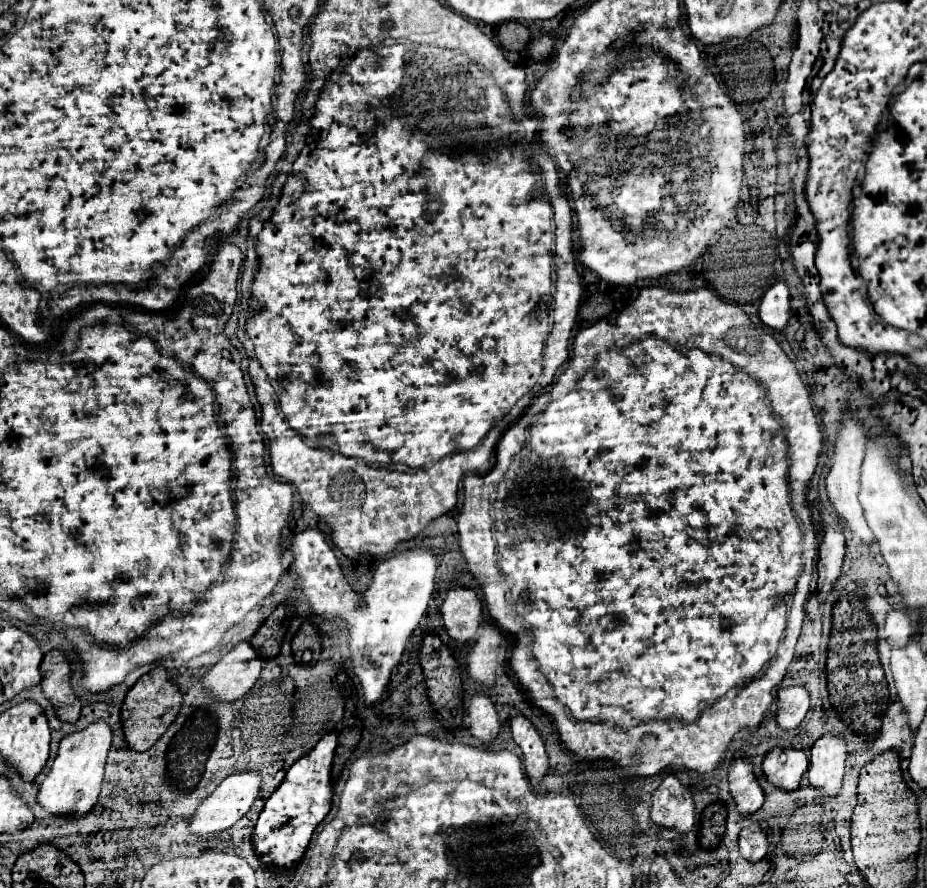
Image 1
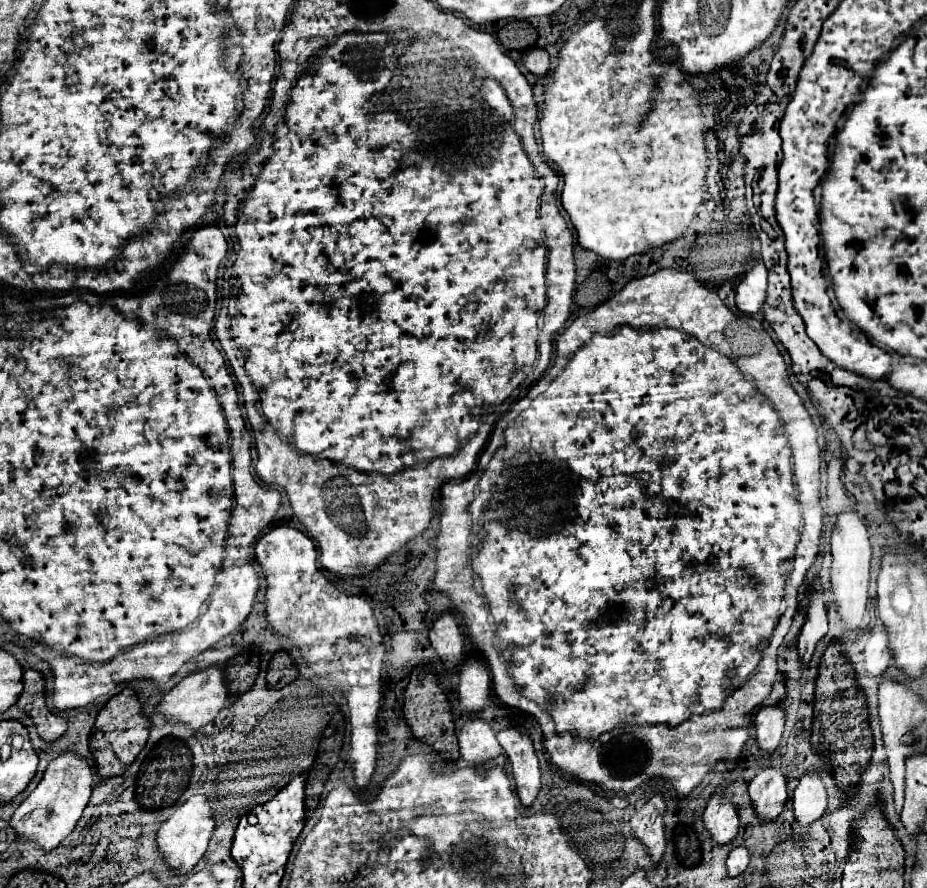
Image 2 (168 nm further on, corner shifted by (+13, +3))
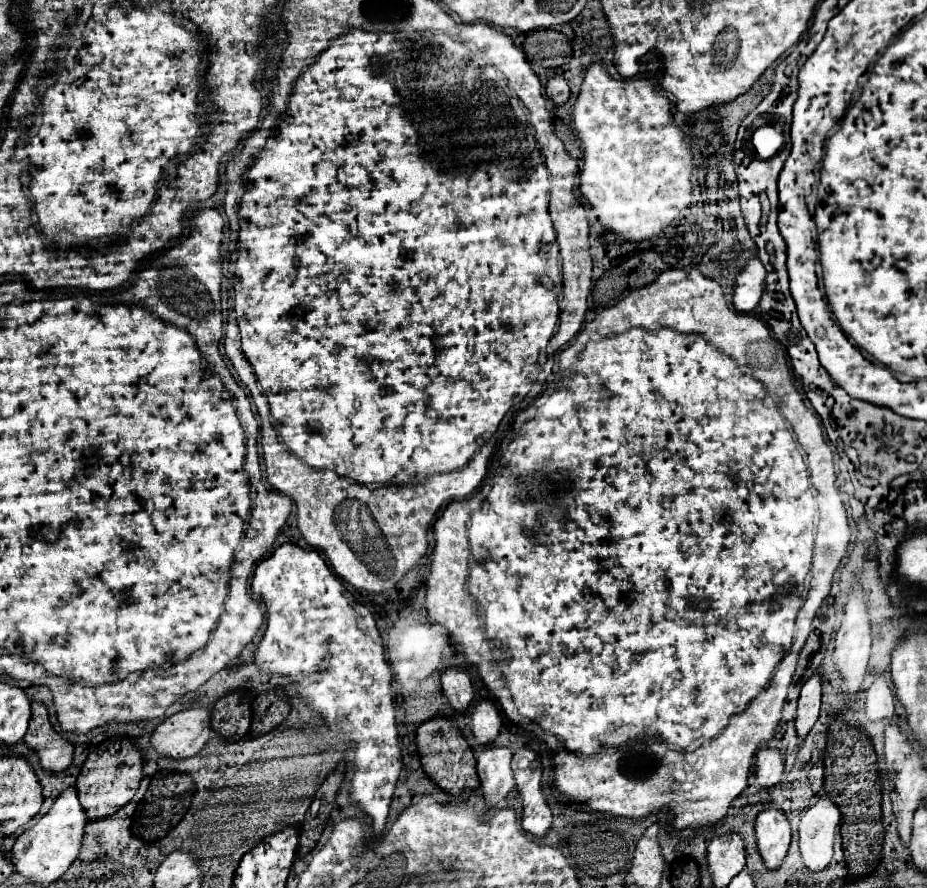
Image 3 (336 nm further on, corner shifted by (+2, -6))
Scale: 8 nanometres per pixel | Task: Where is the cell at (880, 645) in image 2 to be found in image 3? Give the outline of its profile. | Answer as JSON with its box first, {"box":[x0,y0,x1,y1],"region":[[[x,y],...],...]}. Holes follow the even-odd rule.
{"box":[864,673,894,721],"region":[[[882,673],[864,693],[864,711],[870,721],[888,721],[894,717],[894,693],[888,683],[888,673]]]}

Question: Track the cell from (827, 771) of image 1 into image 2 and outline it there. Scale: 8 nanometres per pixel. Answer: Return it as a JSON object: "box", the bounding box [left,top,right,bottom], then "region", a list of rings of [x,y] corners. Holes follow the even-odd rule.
{"box":[793,770,827,826],"region":[[[809,770],[793,790],[793,814],[801,826],[815,822],[827,808],[827,790],[821,772]]]}

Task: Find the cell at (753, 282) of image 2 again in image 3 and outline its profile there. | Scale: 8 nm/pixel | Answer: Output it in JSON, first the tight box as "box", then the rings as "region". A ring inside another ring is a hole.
{"box":[732,259,766,313],"region":[[[750,259],[734,283],[732,305],[736,311],[750,313],[758,307],[764,291],[764,279],[766,279],[766,269],[760,263],[760,259]]]}

